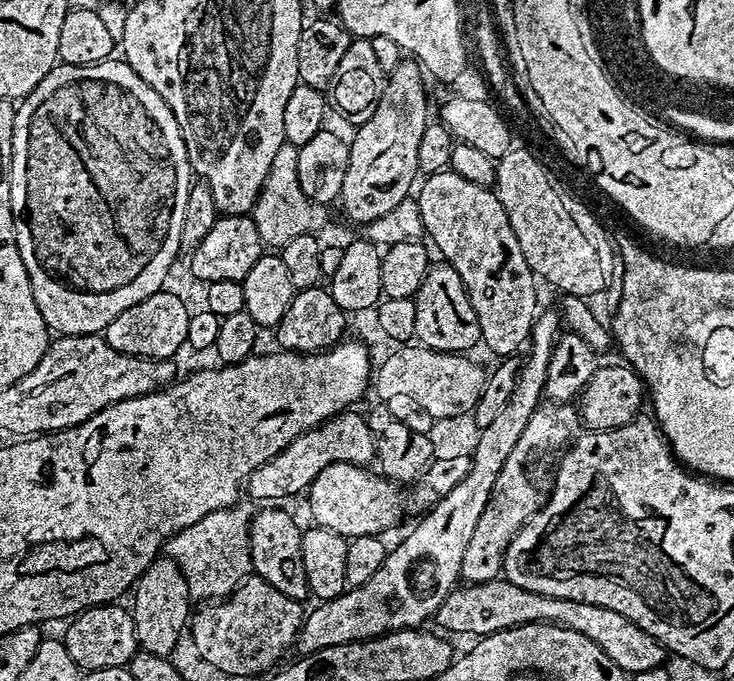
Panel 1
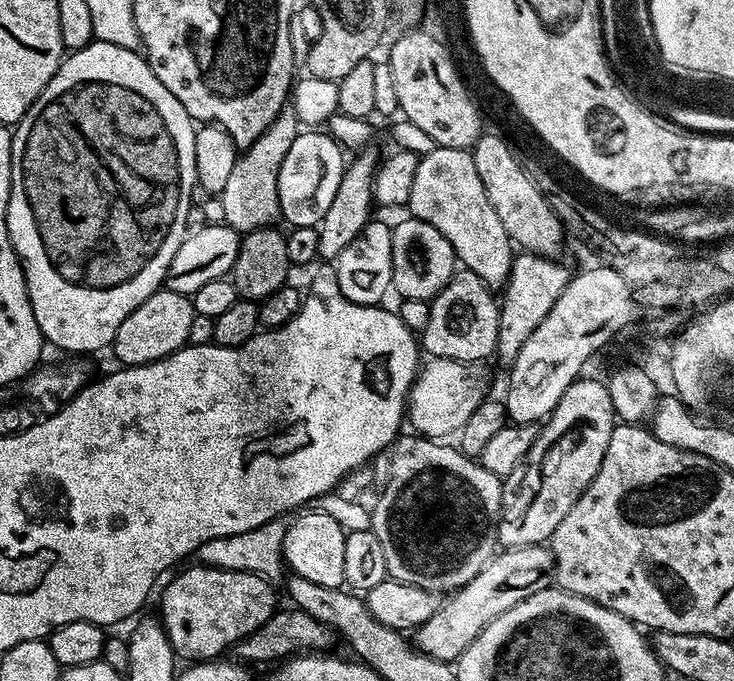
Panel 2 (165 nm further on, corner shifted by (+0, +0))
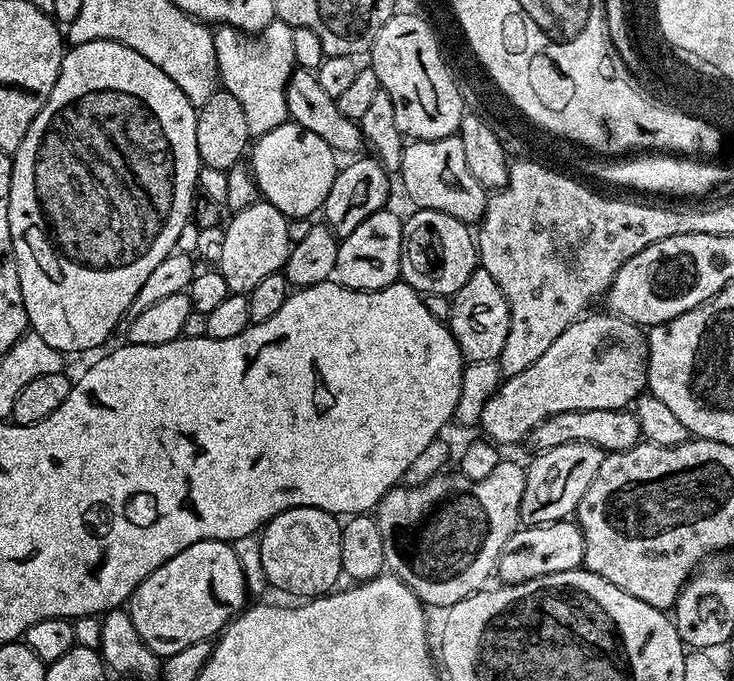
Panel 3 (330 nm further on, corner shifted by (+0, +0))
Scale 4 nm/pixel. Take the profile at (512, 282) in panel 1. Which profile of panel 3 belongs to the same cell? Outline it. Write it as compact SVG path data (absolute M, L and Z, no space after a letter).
M459 135L437 140L413 139L405 143L398 175L404 183L405 194L416 203L417 209L445 212L469 226L484 219L484 208L488 204L486 189L480 185L478 178L474 178L474 174L470 174Z

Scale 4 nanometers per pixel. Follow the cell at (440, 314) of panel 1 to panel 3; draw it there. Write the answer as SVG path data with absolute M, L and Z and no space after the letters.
M477 266L474 274L466 278L466 286L462 286L462 290L458 290L451 301L452 309L446 323L452 329L452 337L458 342L465 361L496 360L502 346L506 346L510 330L510 310L506 294L502 294L498 282L494 282L494 278L490 278L484 268Z

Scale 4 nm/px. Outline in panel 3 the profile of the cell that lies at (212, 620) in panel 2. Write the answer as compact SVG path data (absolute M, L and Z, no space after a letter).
M199 540L145 578L134 590L126 611L142 642L159 657L167 658L194 642L219 637L229 622L245 611L244 599L249 596L235 547L222 540Z

